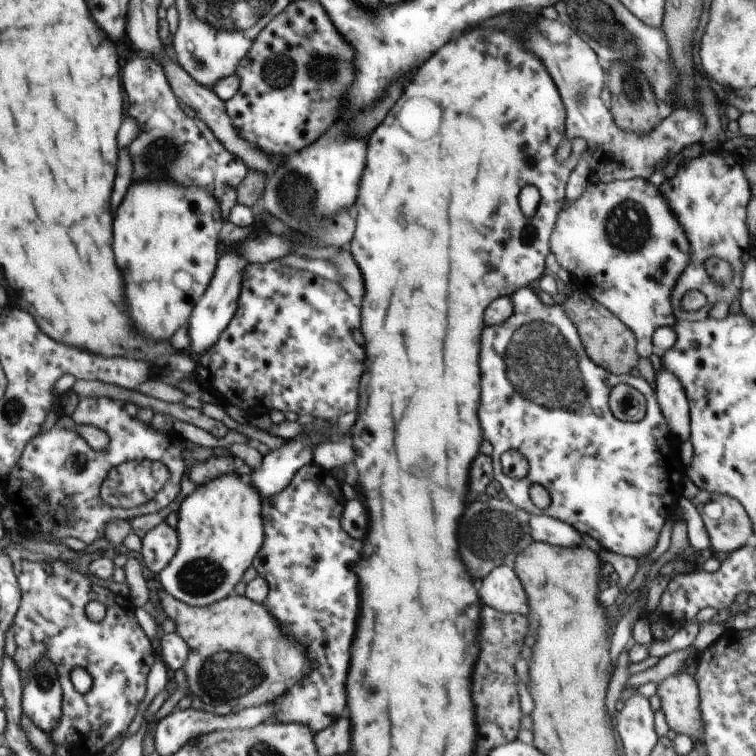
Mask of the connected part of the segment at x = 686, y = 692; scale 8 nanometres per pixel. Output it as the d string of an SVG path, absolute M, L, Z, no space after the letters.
M678 672L675 675L670 675L666 680L663 680L657 688L657 695L661 698L661 709L665 714L665 719L667 720L670 730L674 730L676 734L687 734L690 736L691 740L694 743L699 741L704 744L703 736L705 735L705 726L702 720L702 715L700 712L700 697L699 697L699 688L696 682L695 677L688 673Z

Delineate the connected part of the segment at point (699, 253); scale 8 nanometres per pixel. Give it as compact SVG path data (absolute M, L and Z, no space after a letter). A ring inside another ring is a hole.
M716 152L696 158L686 156L678 166L677 175L666 178L660 187L668 206L684 228L691 248L689 263L671 292L673 313L678 321L701 321L709 316L711 307L717 302L730 305L740 298L745 267L742 254L748 252L751 241L747 223L747 206L753 197L751 186L740 159L735 156L723 157ZM711 258L727 260L733 266L735 273L729 285L717 285L709 277L707 264ZM690 290L704 292L708 298L708 307L690 314L684 312L680 308L680 300Z

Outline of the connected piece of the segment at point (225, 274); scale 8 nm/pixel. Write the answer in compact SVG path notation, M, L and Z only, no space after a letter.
M228 251L219 257L217 267L204 294L195 304L194 310L189 318L189 333L191 338L191 349L189 356L198 358L202 356L205 350L213 347L213 344L219 339L220 334L232 320L238 306L241 293L241 284L243 283L243 274L246 267L250 264L238 251Z

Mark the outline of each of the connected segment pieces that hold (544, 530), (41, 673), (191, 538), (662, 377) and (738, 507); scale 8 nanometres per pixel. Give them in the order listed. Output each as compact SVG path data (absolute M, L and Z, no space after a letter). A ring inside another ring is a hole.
M531 515L529 523L534 540L566 548L583 544L582 533L567 522L548 515Z
M47 658L28 670L30 682L23 687L22 708L28 718L46 734L51 733L63 714L63 689L58 669Z
M230 471L220 476L214 477L213 479L204 481L204 484L198 485L191 494L186 496L181 502L178 513L178 523L177 523L177 537L178 537L178 550L174 554L174 558L170 560L168 566L158 573L158 578L160 579L160 584L162 584L162 589L164 589L168 594L171 594L175 599L186 603L187 605L193 607L205 607L215 603L216 601L225 599L226 597L233 594L234 586L243 580L243 574L251 566L252 561L256 558L258 551L263 548L263 542L265 540L265 528L262 520L262 496L259 490L250 482L250 480L239 475L235 471Z
M662 367L655 374L654 387L663 417L674 436L678 436L681 442L690 439L689 400L680 379L672 371Z
M700 491L691 500L699 510L706 525L711 550L728 554L743 547L752 536L753 524L744 505L733 496L722 493ZM708 504L720 504L720 518L708 517Z

